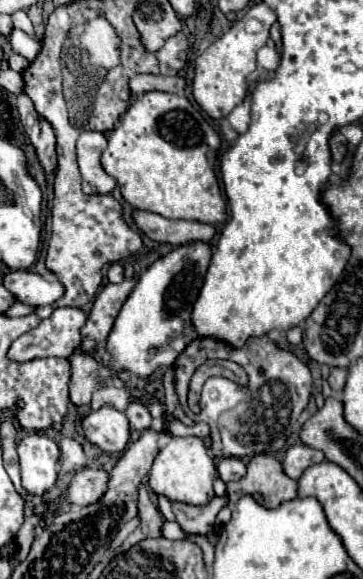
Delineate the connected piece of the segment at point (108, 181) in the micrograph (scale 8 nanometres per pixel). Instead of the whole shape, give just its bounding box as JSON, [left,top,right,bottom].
[77,131,117,195]

